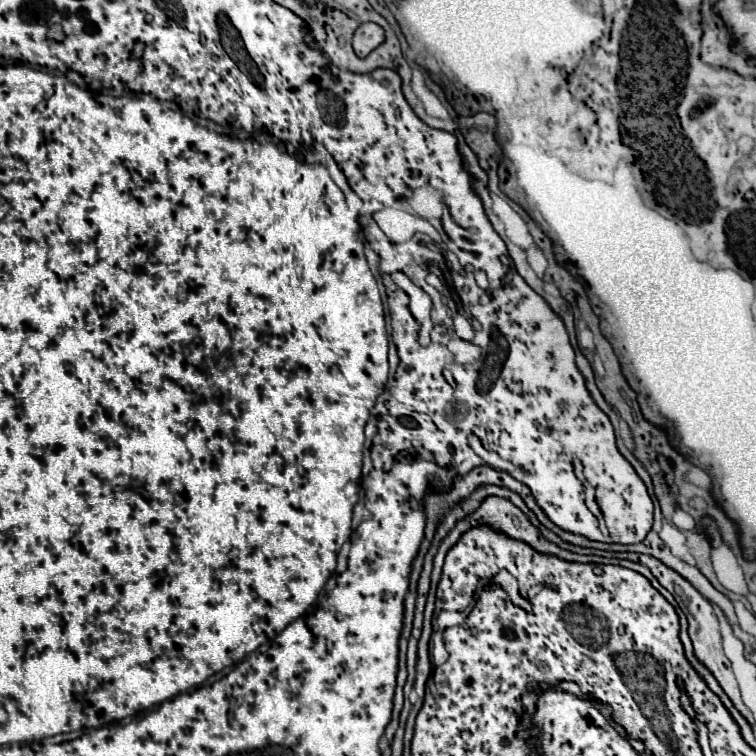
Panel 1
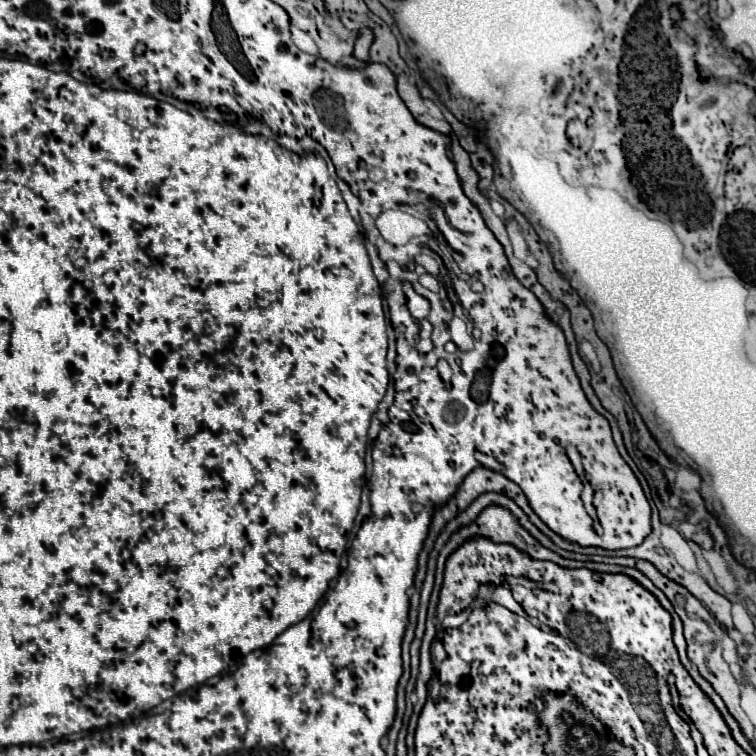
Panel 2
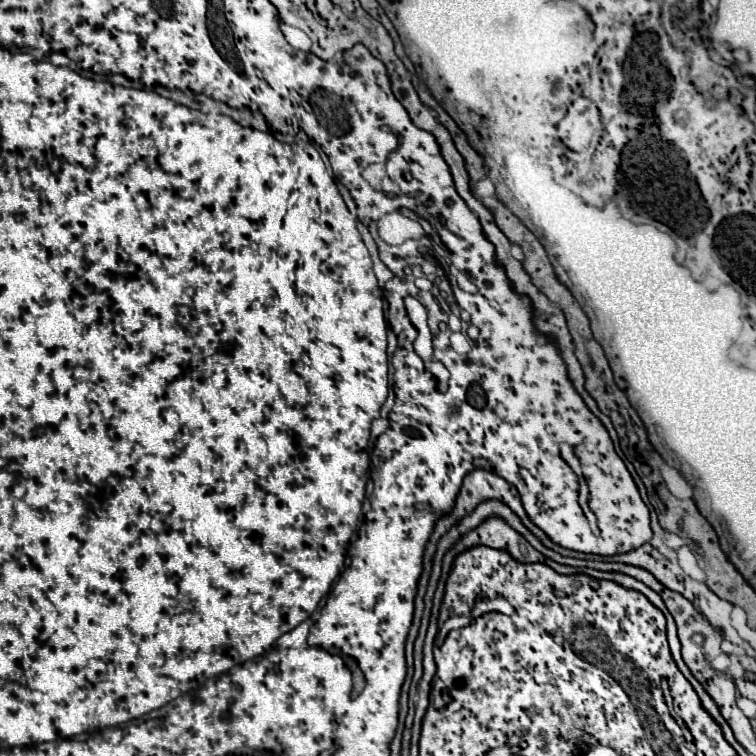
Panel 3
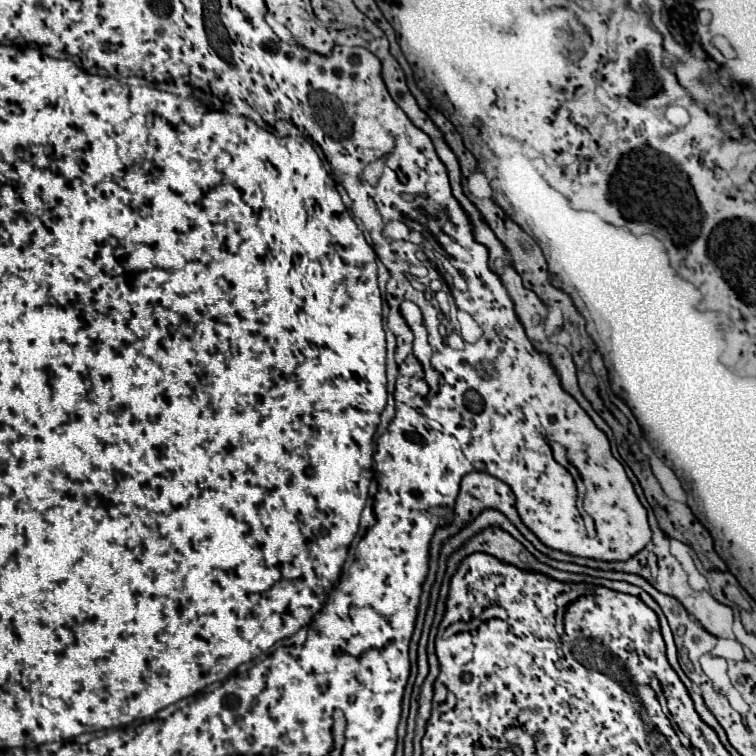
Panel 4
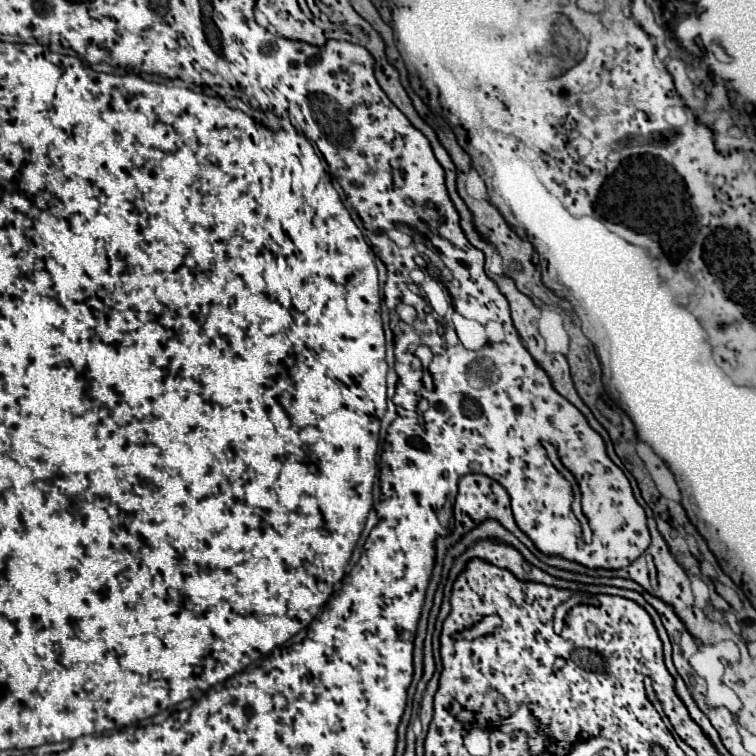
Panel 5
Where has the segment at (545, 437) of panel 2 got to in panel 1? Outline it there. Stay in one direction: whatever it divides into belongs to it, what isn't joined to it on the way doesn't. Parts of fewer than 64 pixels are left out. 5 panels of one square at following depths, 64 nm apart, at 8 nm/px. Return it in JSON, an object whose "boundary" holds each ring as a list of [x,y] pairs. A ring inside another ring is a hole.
{"boundary":[[[464,294],[464,298],[462,298],[464,306],[470,306],[470,312],[480,312],[480,324],[486,330],[476,331],[473,340],[482,348],[482,356],[480,364],[450,366],[450,370],[458,382],[456,400],[468,404],[468,408],[476,416],[474,424],[472,424],[472,432],[476,432],[476,436],[480,436],[482,444],[488,450],[494,450],[504,460],[510,460],[524,470],[530,470],[532,476],[516,476],[516,480],[530,486],[536,502],[540,504],[540,508],[548,514],[548,518],[554,524],[558,524],[564,530],[576,532],[576,534],[584,534],[590,540],[604,542],[604,536],[598,528],[598,520],[584,504],[580,480],[574,476],[574,470],[572,470],[572,458],[574,456],[580,458],[580,462],[584,466],[584,476],[596,488],[596,498],[598,498],[600,510],[606,518],[606,526],[610,530],[610,542],[620,542],[620,544],[642,542],[652,528],[654,504],[650,500],[650,494],[648,494],[644,482],[632,468],[632,464],[618,452],[610,418],[596,406],[596,402],[592,400],[592,396],[586,388],[586,380],[574,362],[574,348],[570,346],[568,332],[566,332],[562,318],[538,294],[534,294],[536,304],[524,302],[524,296],[514,296],[516,302],[510,302],[510,304],[508,302],[498,304],[496,300],[480,300],[478,298],[480,294],[474,294],[476,298],[468,298],[468,296],[472,296],[472,294]],[[492,326],[496,326],[504,334],[502,338],[504,341],[496,341],[496,349],[491,349],[490,362],[487,351],[490,347],[490,340],[491,347],[494,346],[494,342],[487,332],[490,332]]]}

